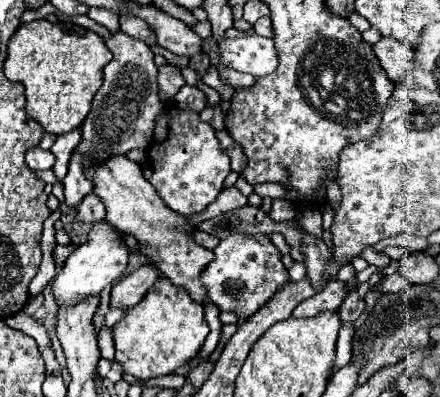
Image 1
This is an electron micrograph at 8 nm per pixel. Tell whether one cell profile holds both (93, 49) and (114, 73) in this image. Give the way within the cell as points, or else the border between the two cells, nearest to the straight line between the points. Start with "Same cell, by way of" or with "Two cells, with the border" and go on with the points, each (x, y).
Two cells, with the border (81, 127), (91, 111), (95, 94), (103, 85), (105, 66), (112, 60), (112, 52), (107, 48), (105, 40)

